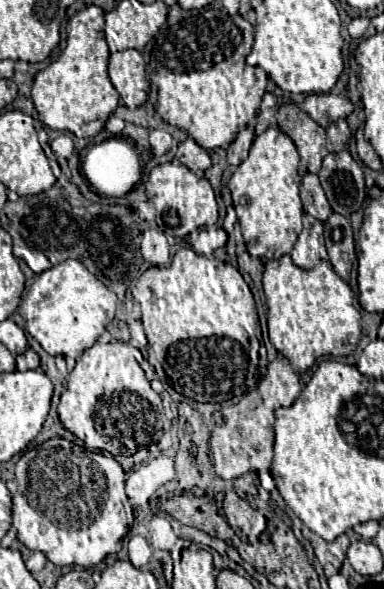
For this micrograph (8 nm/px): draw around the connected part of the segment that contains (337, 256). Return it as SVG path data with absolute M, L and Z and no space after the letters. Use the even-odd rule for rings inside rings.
M332 214L324 224L324 242L326 242L328 260L332 264L332 270L342 280L348 280L350 270L352 270L352 262L356 258L350 220L346 216Z

